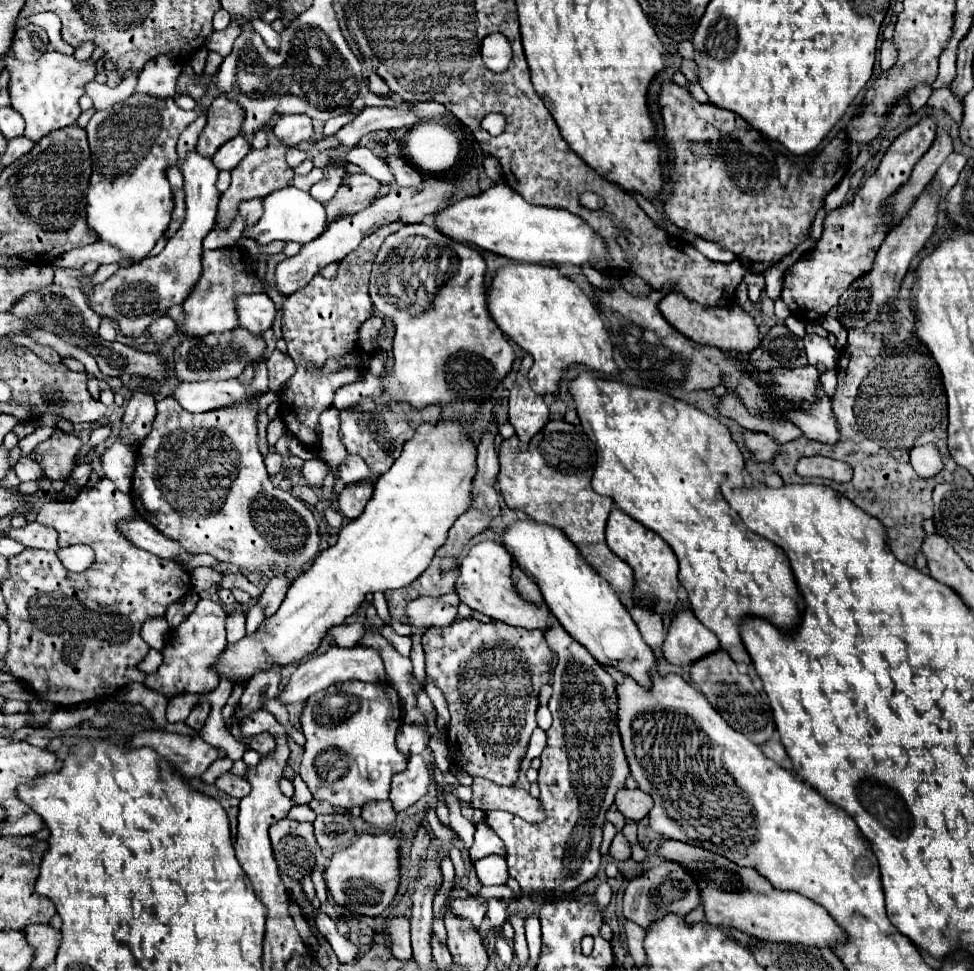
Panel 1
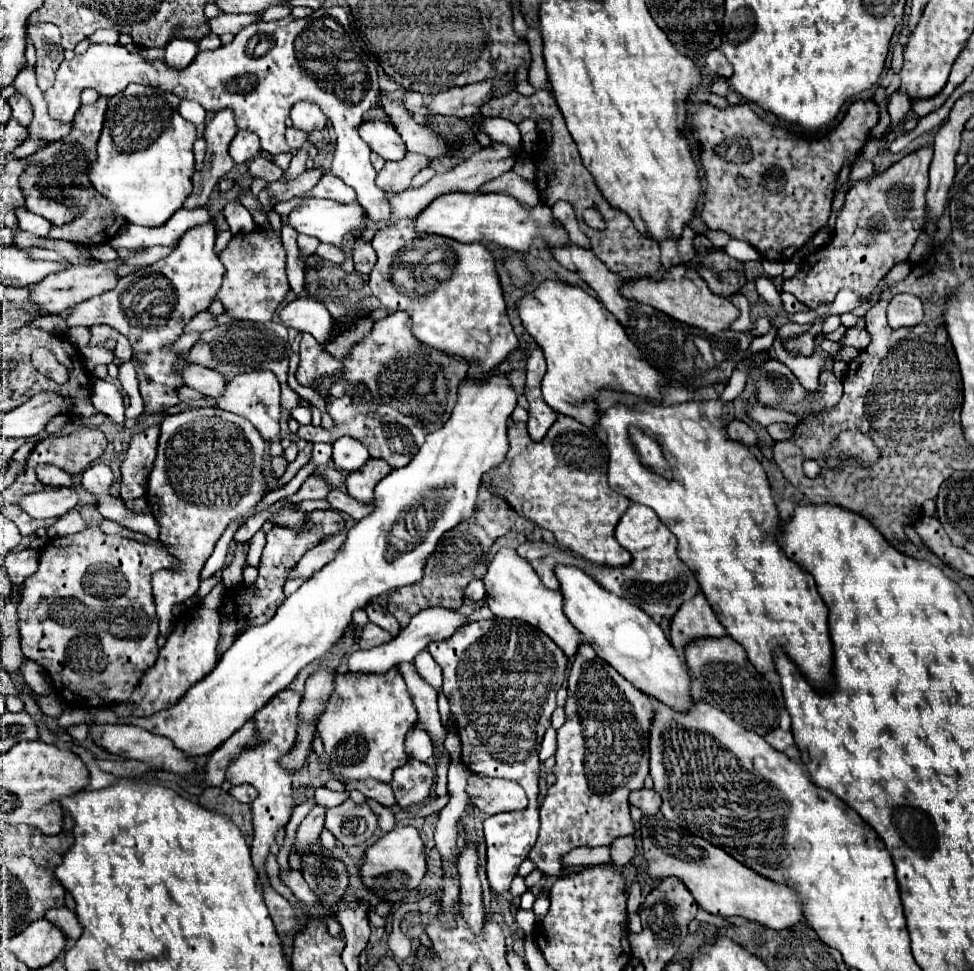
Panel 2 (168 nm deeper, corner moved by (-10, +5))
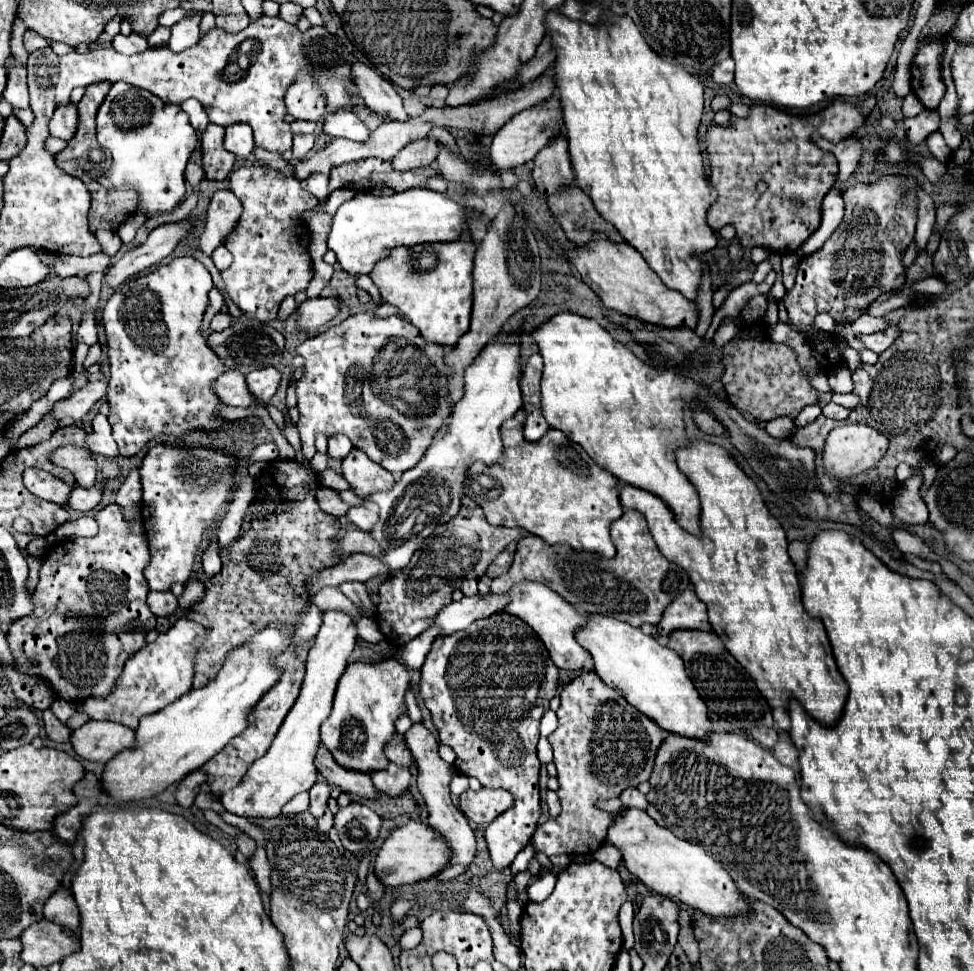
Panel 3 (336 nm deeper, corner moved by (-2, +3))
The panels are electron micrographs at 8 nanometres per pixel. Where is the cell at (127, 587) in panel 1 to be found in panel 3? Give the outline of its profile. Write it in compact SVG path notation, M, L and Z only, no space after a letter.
M116 504L102 508L98 516L98 536L60 542L48 552L40 568L40 582L34 590L36 610L30 616L16 620L8 632L8 644L18 672L46 680L56 696L66 702L110 694L126 660L146 644L146 632L156 628L156 616L150 614L150 608L146 606L148 584L142 572L148 566L150 554L142 522L136 520L128 524Z

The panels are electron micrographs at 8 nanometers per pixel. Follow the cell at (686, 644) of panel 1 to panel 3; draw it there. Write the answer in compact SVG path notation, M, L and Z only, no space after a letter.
M686 588L682 594L674 598L670 608L666 608L660 624L656 626L658 636L666 638L674 630L712 630L706 614L706 606L698 600L692 588Z

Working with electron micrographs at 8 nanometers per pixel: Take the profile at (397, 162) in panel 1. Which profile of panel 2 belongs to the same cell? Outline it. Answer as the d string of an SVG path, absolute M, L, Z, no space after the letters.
M380 120L364 122L360 126L360 138L370 146L372 152L380 154L384 160L400 160L408 154L396 128L386 122Z

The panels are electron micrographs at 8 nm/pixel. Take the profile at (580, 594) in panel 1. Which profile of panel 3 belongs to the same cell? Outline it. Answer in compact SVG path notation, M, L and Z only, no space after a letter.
M590 616L588 626L578 630L578 644L584 646L594 658L596 674L644 716L650 716L658 728L680 734L686 738L708 740L712 734L712 724L708 708L698 696L692 680L688 678L682 658L660 646L652 636L646 636L640 628L614 620L610 616Z

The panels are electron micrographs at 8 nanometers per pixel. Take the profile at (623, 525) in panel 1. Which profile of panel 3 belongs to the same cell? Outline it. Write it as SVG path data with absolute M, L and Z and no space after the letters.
M626 510L618 520L610 526L610 536L616 546L614 558L596 556L592 564L580 564L580 552L570 548L568 544L546 544L538 536L526 536L518 542L518 550L514 556L512 568L498 576L490 590L494 594L506 594L514 582L534 580L546 584L554 592L558 592L566 602L578 606L586 616L604 614L614 616L616 620L628 622L636 628L644 624L656 626L666 610L666 606L688 588L690 578L686 572L670 572L672 562L668 562L658 550L646 518L636 510Z

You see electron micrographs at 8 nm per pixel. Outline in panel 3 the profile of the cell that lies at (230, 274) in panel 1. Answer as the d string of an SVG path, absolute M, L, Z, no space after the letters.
M260 166L234 170L230 174L230 190L238 196L244 210L224 242L234 262L222 272L222 280L232 302L246 316L268 322L276 318L286 296L304 292L314 278L314 262L308 252L310 230L300 216L314 208L318 198L306 192L296 178Z

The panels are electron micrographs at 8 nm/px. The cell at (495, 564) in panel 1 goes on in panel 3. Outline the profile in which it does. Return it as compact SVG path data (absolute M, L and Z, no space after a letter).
M530 580L516 582L514 588L508 592L508 596L512 598L512 602L506 606L506 612L522 618L542 638L544 646L548 648L548 654L550 654L552 662L558 668L562 668L562 670L584 670L588 666L590 654L574 638L576 630L586 626L586 616L584 614L580 614L572 604L568 604L554 590L546 588L544 584L530 582Z

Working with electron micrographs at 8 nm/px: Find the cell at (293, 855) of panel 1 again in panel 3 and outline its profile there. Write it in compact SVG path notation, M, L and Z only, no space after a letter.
M316 782L310 788L310 812L320 818L324 814L324 806L330 798L330 786L326 782Z

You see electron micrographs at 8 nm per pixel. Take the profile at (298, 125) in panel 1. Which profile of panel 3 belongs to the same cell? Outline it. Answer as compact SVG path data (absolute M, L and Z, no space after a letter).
M300 72L286 92L288 114L296 120L318 122L326 114L326 100L322 88L312 80L310 72Z

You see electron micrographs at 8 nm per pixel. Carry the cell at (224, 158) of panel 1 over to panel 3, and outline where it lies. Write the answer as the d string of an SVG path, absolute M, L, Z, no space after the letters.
M230 124L226 126L226 136L224 136L224 148L232 152L238 158L246 158L254 150L254 138L252 138L252 128L248 124Z

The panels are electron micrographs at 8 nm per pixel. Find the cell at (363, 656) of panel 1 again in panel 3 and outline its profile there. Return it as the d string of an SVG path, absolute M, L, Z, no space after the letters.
M476 594L470 598L462 598L460 602L452 602L446 608L442 608L438 616L432 620L432 624L440 626L442 634L452 634L468 628L478 618L502 612L508 602L510 602L508 596L498 596L498 594L488 594L488 596Z

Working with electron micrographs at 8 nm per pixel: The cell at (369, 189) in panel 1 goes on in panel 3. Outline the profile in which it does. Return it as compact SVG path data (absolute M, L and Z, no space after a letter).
M432 136L408 142L392 160L394 170L412 170L420 166L430 166L438 156L440 142Z

